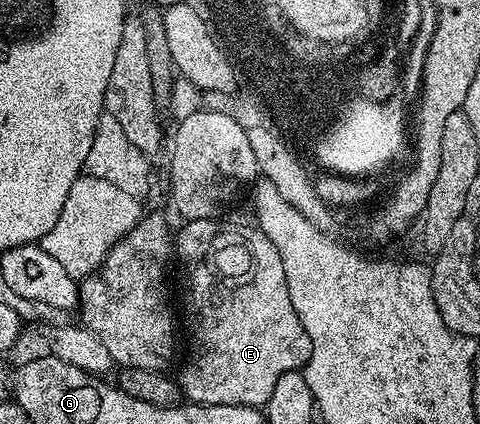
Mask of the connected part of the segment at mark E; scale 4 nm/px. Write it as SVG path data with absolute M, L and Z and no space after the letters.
M218 218L214 219L189 219L182 225L183 228L176 230L173 235L173 255L179 263L183 266L183 311L187 314L187 327L191 330L191 352L187 355L187 364L180 369L179 375L177 374L177 382L182 391L190 402L204 403L205 405L245 405L246 407L262 408L269 401L269 397L273 397L273 388L277 386L277 380L285 377L285 373L290 371L297 371L306 368L309 357L311 356L311 342L309 341L309 333L305 333L305 325L301 325L301 317L297 317L297 309L293 309L293 305L289 301L289 285L285 281L285 265L281 265L281 253L277 253L277 249L273 245L273 241L269 241L269 237L265 237L262 231L251 227L238 227L235 223L219 223Z

